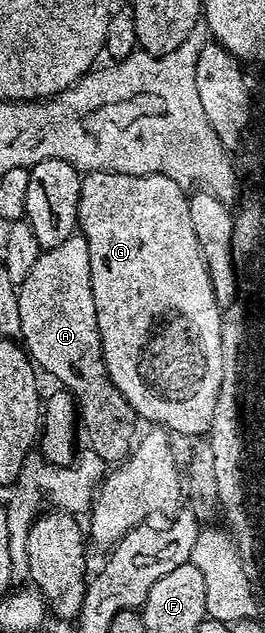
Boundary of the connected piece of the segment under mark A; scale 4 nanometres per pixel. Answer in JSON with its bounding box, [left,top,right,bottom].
[18,234,137,466]

